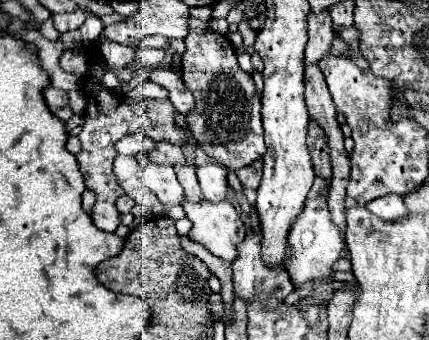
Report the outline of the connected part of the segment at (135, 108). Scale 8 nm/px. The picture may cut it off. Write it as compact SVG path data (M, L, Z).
M96 42L88 48L88 56L90 56L90 78L84 82L84 94L86 94L86 112L84 112L84 126L80 132L80 142L82 142L82 152L76 156L80 162L80 172L84 174L86 180L86 188L96 192L96 204L90 212L92 224L98 226L98 230L104 232L114 232L120 224L120 214L116 210L116 200L124 194L124 190L118 186L116 176L112 172L112 164L116 158L116 148L114 144L128 134L140 132L150 136L154 142L172 142L176 146L184 146L186 138L182 128L176 124L174 114L176 108L172 106L172 102L166 100L138 100L132 102L128 96L124 94L116 94L114 90L106 88L102 84L102 76L104 76L104 68L100 68L94 60L98 58L98 48Z

